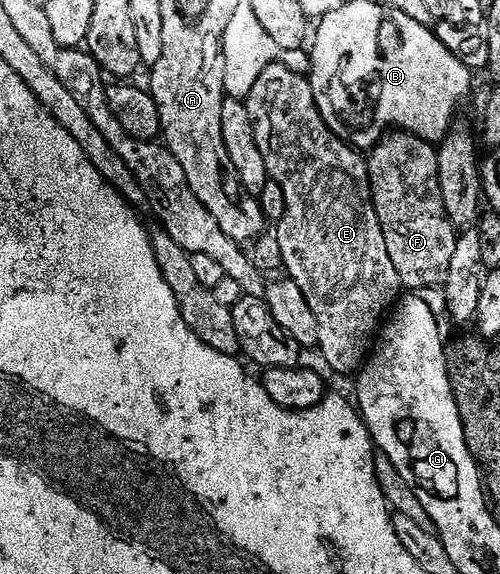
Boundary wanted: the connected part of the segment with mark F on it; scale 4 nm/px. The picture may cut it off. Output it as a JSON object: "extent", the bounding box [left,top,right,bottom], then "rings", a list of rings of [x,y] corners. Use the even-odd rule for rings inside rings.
{"extent":[366,130,457,290],"rings":[[[391,130],[370,149],[366,161],[371,197],[400,285],[407,290],[446,285],[449,266],[453,262],[457,229],[448,218],[445,202],[441,198],[436,145],[411,132]]]}

